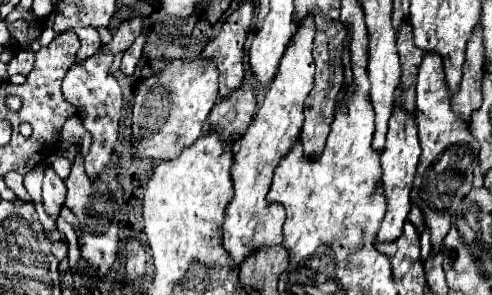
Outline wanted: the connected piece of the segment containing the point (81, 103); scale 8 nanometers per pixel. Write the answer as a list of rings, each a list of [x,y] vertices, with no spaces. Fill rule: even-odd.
[[[102,49],[94,53],[92,57],[84,61],[76,61],[62,83],[62,93],[66,101],[70,101],[78,113],[84,113],[82,125],[84,129],[92,135],[92,145],[88,155],[84,157],[84,167],[88,177],[100,177],[102,171],[108,167],[112,155],[114,155],[114,145],[118,143],[118,129],[120,129],[120,119],[122,119],[122,89],[118,85],[118,79],[112,75],[112,53],[104,53]]]

